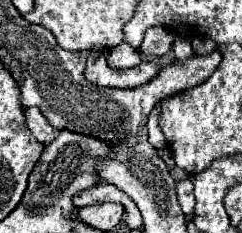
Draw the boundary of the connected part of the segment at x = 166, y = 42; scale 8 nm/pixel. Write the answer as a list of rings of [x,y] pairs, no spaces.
[[[150,27],[144,33],[144,41],[140,45],[140,53],[148,55],[148,57],[162,57],[164,53],[168,53],[168,49],[174,43],[174,33],[164,29],[164,27]]]

